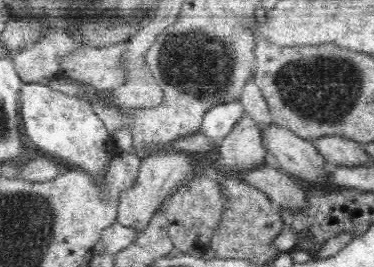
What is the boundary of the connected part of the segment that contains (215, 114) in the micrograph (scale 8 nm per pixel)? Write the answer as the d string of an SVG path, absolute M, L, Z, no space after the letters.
M229 101L221 103L209 109L203 116L199 131L212 138L223 139L229 135L233 125L237 125L237 119L246 113L240 101Z

